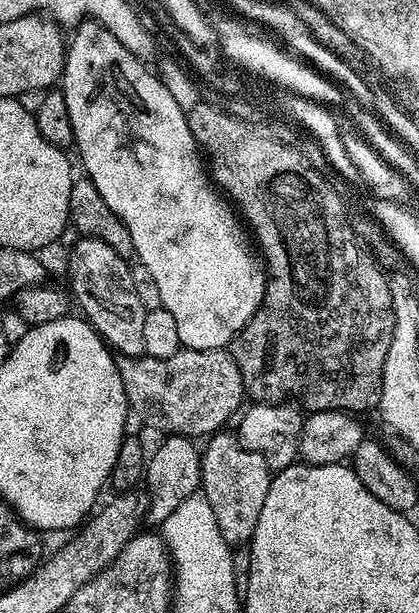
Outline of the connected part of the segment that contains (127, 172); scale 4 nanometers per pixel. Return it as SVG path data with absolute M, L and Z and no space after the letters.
M82 21L72 34L67 42L59 88L67 100L73 146L81 157L84 177L95 184L107 208L127 224L136 261L151 272L163 309L175 316L182 347L224 350L263 300L267 275L262 259L242 219L211 181L202 151L191 136L186 111L175 104L160 77L154 71L152 74L146 63L127 52L109 29L97 22Z

